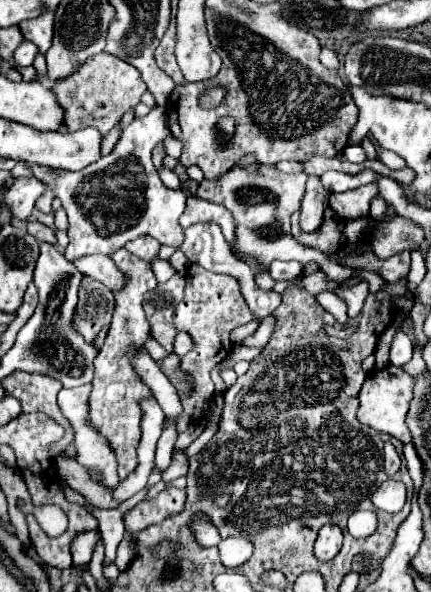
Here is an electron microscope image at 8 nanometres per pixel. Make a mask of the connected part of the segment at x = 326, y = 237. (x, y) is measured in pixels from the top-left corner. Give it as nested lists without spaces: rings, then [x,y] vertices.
[[[327,208],[327,218],[325,218],[325,224],[321,226],[321,230],[313,232],[313,234],[305,234],[305,232],[297,232],[295,234],[297,240],[301,244],[307,244],[307,246],[313,246],[321,252],[335,252],[339,250],[339,236],[341,236],[341,220],[337,220],[337,214]]]

